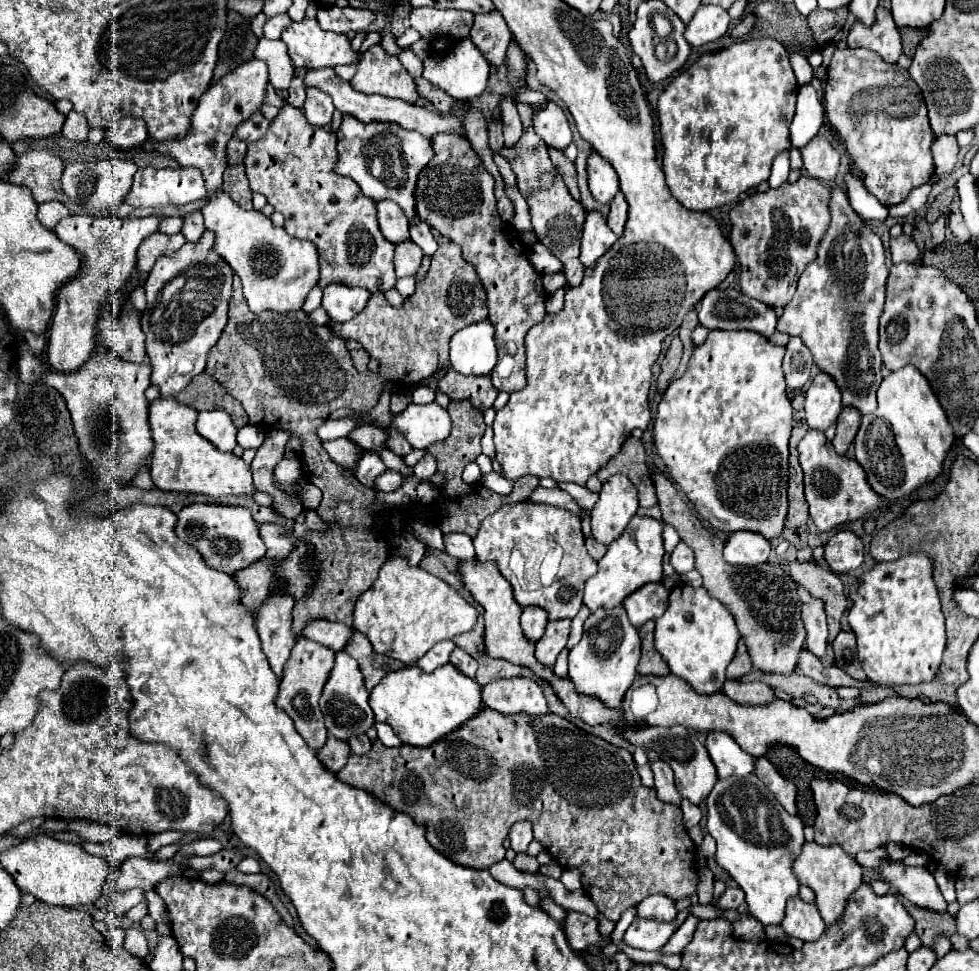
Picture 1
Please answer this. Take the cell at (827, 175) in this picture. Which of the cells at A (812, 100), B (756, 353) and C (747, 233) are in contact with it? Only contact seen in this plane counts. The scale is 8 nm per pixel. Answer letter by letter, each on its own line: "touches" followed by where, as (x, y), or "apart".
A: touches (809, 142)
B: apart
C: touches (816, 179)

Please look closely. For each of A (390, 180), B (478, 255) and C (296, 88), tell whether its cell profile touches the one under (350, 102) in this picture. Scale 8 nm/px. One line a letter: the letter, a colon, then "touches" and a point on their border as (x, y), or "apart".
A: touches (388, 121)
B: touches (447, 132)
C: touches (304, 79)

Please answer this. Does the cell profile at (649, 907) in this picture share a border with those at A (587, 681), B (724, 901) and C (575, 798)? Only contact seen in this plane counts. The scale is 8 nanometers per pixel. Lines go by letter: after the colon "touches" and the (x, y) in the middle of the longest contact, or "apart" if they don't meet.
A: apart
B: apart
C: touches (659, 893)

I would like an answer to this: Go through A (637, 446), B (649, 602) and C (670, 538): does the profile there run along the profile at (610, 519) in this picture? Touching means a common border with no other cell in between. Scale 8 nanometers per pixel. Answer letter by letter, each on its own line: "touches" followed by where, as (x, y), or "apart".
A: touches (629, 481)
B: apart
C: apart

